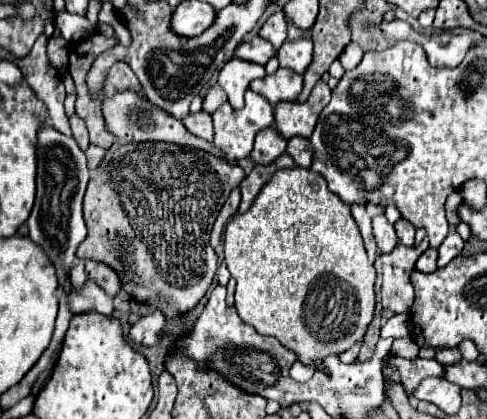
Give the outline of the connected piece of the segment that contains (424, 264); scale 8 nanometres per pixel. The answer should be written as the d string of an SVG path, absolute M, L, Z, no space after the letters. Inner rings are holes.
M429 247L417 261L417 269L423 273L433 273L437 269L437 249Z

